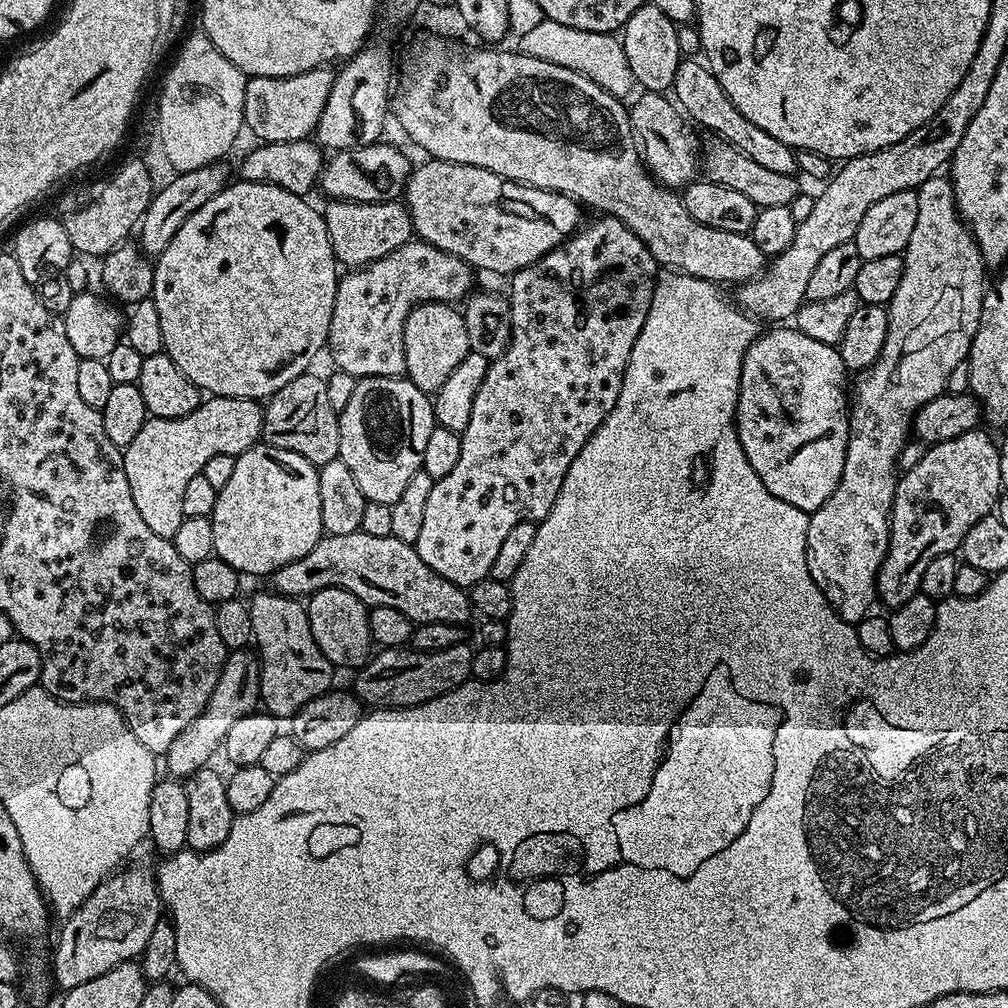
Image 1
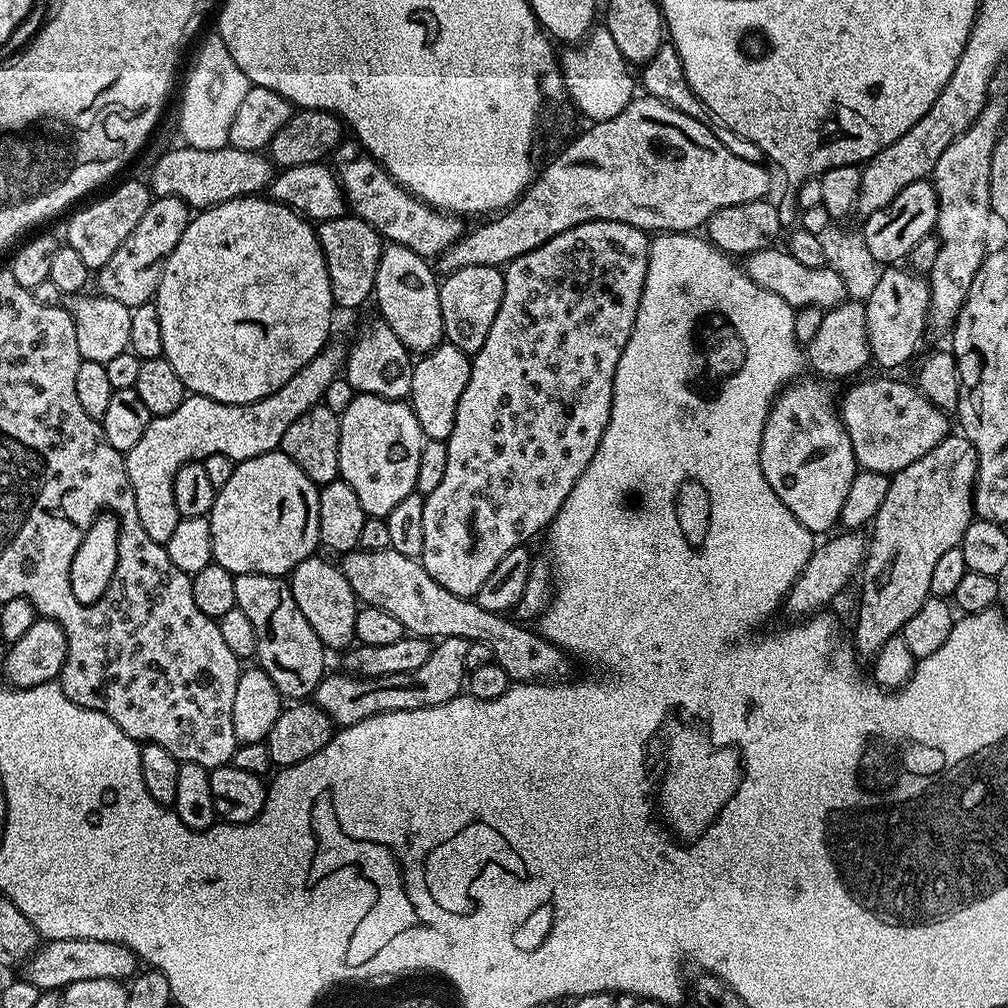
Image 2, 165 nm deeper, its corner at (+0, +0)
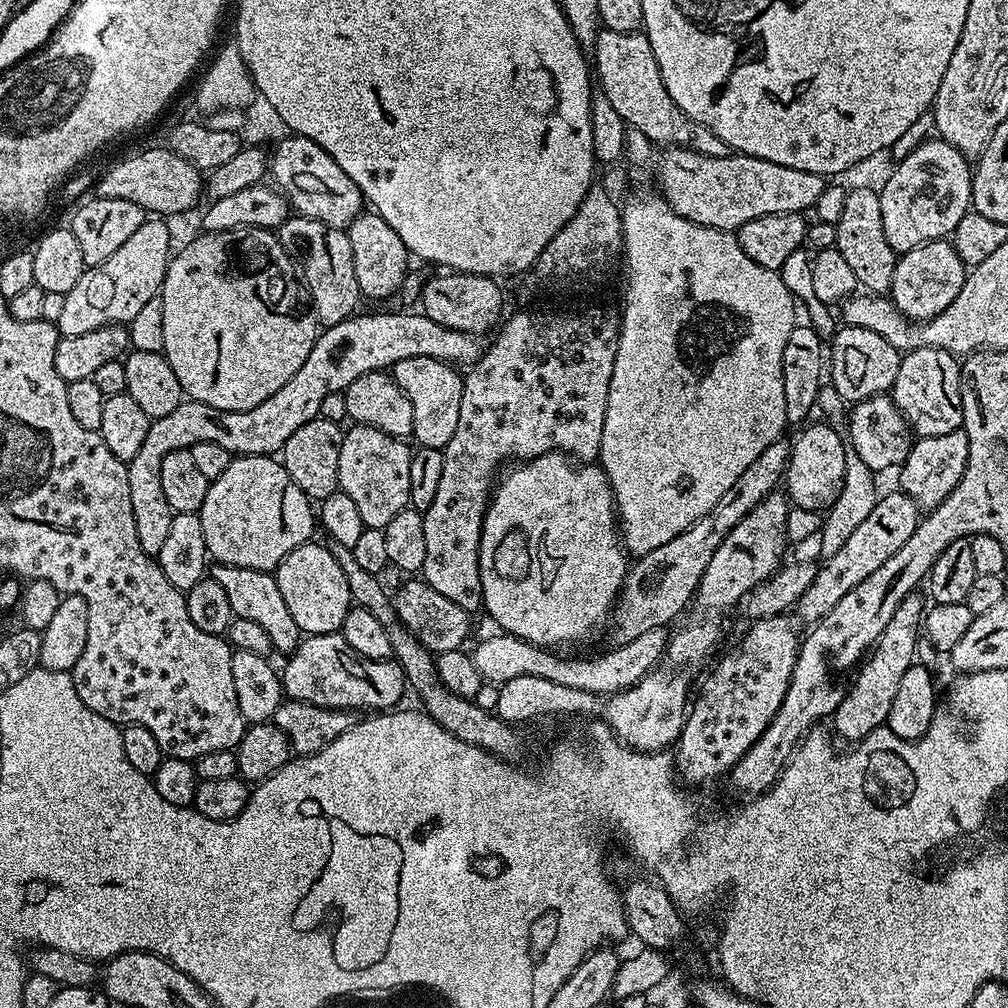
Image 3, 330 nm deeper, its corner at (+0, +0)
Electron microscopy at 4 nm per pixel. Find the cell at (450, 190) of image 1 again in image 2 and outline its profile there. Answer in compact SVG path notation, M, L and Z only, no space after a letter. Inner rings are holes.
M348 138L334 153L334 171L344 192L344 199L351 215L362 222L374 226L374 230L388 244L401 244L414 254L425 258L438 258L465 231L465 221L461 217L431 208L423 200L407 192L396 183L380 163L363 151L355 139Z

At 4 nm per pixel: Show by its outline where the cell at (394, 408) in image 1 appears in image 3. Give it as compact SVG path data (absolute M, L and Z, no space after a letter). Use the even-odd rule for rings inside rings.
M352 424L342 438L342 450L338 454L338 488L350 494L354 506L366 528L385 528L402 509L409 507L410 494L410 462L413 449L407 448L405 441L399 436L382 434L382 430L374 430L365 424Z

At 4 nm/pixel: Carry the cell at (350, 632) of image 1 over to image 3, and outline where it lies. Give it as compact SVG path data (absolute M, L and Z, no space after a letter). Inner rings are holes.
M309 542L290 550L274 570L278 590L282 590L282 598L286 601L286 610L290 610L294 622L298 622L301 633L310 636L339 632L346 614L354 606L342 566L334 562L334 554L330 554L327 546L316 543Z

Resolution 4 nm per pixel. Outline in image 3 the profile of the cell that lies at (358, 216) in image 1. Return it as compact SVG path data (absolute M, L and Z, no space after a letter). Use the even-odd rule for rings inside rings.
M299 214L289 215L288 220L278 229L282 246L298 265L302 283L308 289L308 298L312 301L312 311L321 325L337 324L350 318L362 303L358 277L354 275L354 250L350 250L350 238L347 231L334 226L326 226L326 222L312 220L308 216Z

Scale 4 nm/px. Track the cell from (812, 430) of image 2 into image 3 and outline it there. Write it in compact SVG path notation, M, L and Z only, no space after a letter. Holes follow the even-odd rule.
M824 422L813 428L805 427L797 440L791 441L786 471L786 496L797 509L810 512L828 510L839 496L845 469L845 437ZM796 503L796 504L795 504Z

